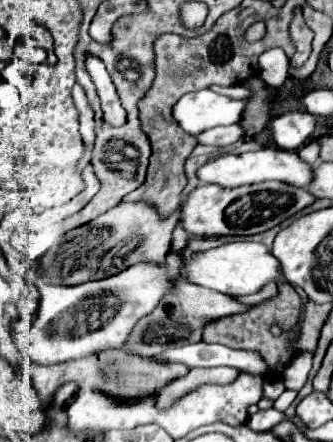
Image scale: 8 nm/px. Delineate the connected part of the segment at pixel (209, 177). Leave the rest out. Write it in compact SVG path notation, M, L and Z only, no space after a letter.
M265 147L265 149L259 149L259 151L241 153L241 155L225 153L217 159L211 159L205 165L199 167L197 179L201 183L215 183L215 185L229 187L229 189L241 187L241 185L263 183L263 181L283 181L283 183L289 183L289 185L295 185L295 187L307 187L307 183L311 183L311 179L313 179L313 167L303 163L297 157L295 151Z

